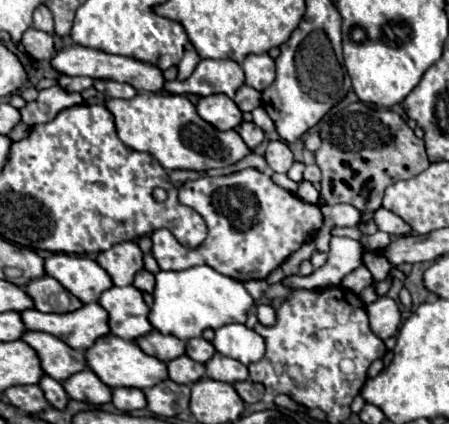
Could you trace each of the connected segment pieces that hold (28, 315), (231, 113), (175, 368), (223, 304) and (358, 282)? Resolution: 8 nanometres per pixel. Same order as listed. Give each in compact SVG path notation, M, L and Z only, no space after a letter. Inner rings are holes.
M86 303L80 309L62 315L26 309L20 317L26 329L50 333L68 343L72 349L84 349L84 345L92 345L96 337L108 335L108 325L104 325L104 309L96 303Z
M214 93L214 95L208 95L208 97L200 97L200 101L196 103L196 109L198 109L198 115L204 121L208 121L210 125L214 125L220 131L234 129L242 123L242 111L224 93Z
M186 355L168 361L166 367L168 367L168 377L170 377L174 383L192 385L194 381L198 381L198 379L204 375L204 365L192 361L192 359L186 357Z
M208 265L190 267L184 271L160 271L154 275L154 303L148 313L150 325L160 333L176 335L182 341L202 337L204 329L218 329L228 323L244 323L254 299L244 285L232 277L224 277Z
M358 267L358 269L354 269L352 273L348 273L344 279L342 279L342 287L348 287L350 291L354 291L354 293L360 293L366 285L370 285L372 283L372 277L370 277L370 273L368 273L368 269L366 267Z

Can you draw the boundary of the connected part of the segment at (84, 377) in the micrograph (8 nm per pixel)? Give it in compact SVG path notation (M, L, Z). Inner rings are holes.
M90 369L70 375L62 381L62 387L70 399L84 401L88 405L102 405L110 401L110 387L106 387Z

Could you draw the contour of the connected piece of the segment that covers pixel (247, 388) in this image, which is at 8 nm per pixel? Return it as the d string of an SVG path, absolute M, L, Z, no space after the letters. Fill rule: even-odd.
M250 379L236 383L234 389L236 389L238 395L242 397L242 401L246 401L246 403L256 403L256 401L260 401L262 395L264 395L264 387L262 387L260 383L250 381Z

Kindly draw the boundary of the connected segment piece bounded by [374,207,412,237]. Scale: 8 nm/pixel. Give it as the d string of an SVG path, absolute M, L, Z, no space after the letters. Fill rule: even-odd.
M378 209L376 215L374 215L374 223L378 225L380 231L386 231L390 235L396 235L396 237L402 237L402 235L410 235L410 225L404 223L398 215L394 215L392 211L388 209Z

